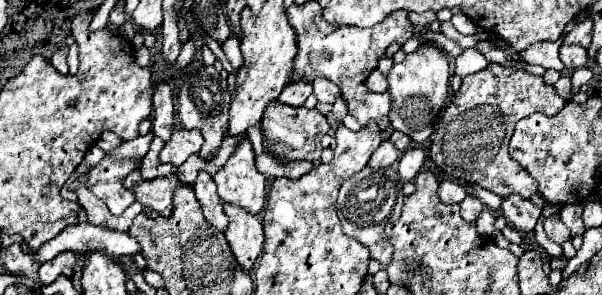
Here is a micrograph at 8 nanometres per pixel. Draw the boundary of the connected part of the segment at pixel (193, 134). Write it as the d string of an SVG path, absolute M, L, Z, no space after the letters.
M175 128L171 138L165 142L163 150L159 152L161 162L171 162L175 166L181 166L191 154L197 154L203 144L201 132L199 130L185 130L185 128Z

